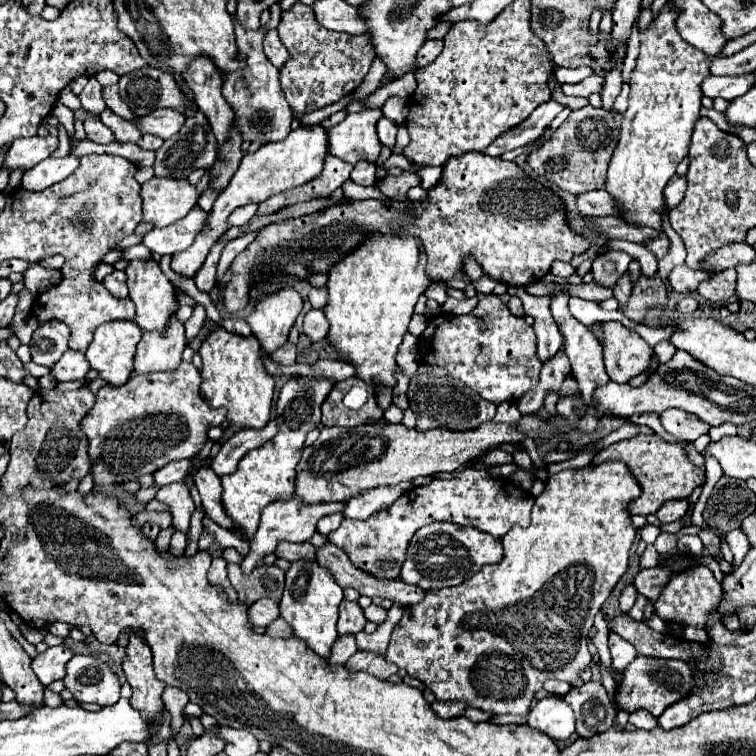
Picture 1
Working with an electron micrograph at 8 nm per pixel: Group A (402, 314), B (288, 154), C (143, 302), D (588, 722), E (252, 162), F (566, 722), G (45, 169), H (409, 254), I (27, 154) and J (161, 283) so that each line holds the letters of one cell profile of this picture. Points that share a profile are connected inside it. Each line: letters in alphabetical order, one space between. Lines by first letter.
A H
B E
C J
D
F
G
I

